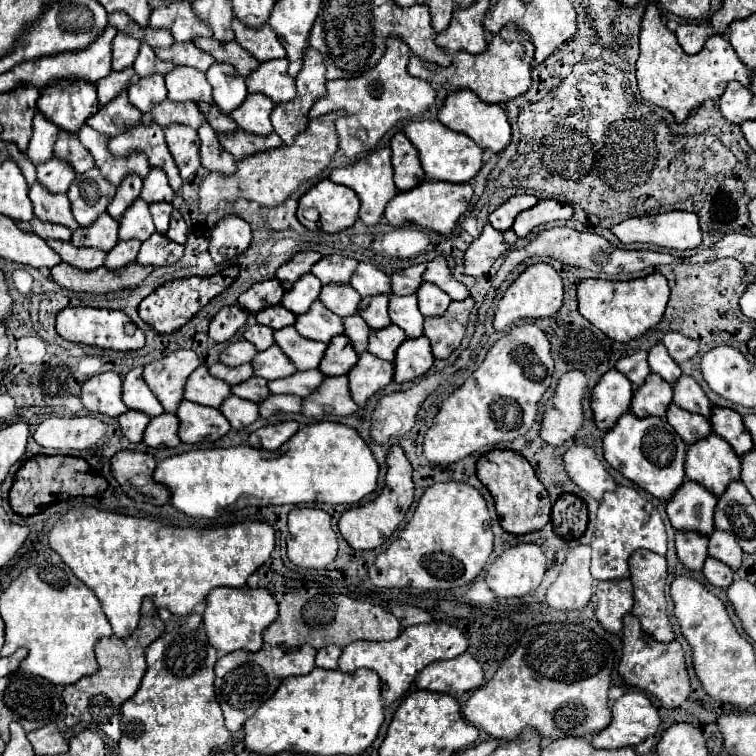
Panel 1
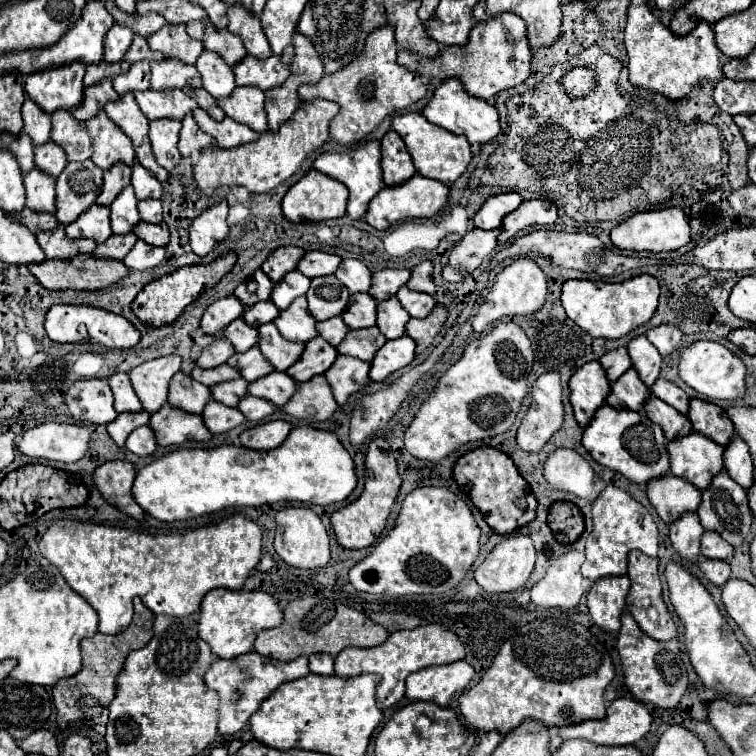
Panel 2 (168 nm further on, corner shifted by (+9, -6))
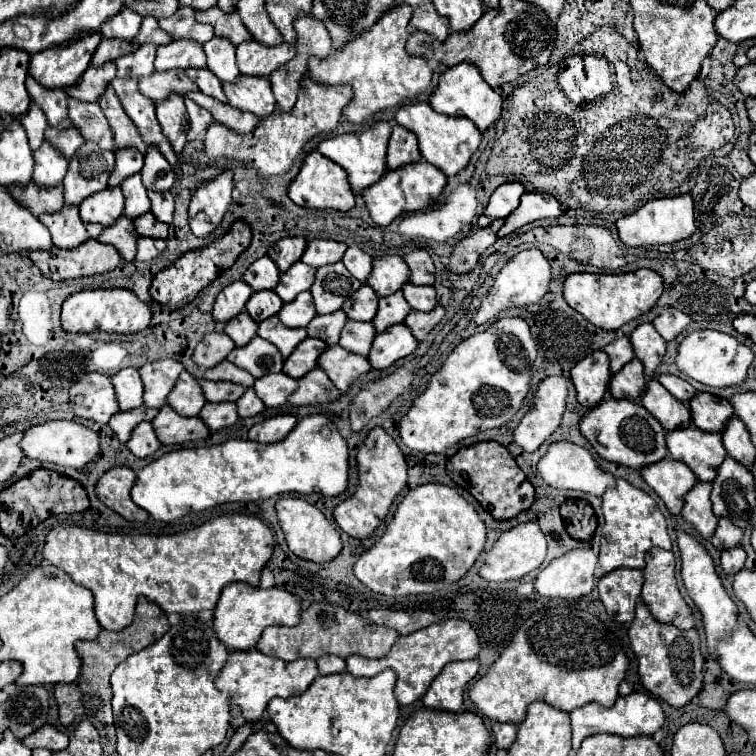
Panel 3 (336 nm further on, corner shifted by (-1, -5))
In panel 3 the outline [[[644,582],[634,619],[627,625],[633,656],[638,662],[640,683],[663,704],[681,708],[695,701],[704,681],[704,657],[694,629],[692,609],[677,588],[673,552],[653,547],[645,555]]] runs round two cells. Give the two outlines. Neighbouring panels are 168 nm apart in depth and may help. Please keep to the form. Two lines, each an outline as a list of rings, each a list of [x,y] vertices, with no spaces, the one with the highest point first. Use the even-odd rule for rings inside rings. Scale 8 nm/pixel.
[[[653,547],[645,555],[645,567],[643,570],[644,582],[641,588],[640,600],[649,608],[652,617],[658,623],[674,625],[676,629],[689,630],[694,628],[692,609],[688,607],[677,588],[675,578],[675,557],[673,552]]]
[[[640,602],[635,608],[634,619],[627,625],[633,656],[638,662],[640,683],[652,697],[663,704],[681,708],[695,701],[704,681],[704,657],[700,650],[697,631],[676,629],[655,621],[649,608]]]

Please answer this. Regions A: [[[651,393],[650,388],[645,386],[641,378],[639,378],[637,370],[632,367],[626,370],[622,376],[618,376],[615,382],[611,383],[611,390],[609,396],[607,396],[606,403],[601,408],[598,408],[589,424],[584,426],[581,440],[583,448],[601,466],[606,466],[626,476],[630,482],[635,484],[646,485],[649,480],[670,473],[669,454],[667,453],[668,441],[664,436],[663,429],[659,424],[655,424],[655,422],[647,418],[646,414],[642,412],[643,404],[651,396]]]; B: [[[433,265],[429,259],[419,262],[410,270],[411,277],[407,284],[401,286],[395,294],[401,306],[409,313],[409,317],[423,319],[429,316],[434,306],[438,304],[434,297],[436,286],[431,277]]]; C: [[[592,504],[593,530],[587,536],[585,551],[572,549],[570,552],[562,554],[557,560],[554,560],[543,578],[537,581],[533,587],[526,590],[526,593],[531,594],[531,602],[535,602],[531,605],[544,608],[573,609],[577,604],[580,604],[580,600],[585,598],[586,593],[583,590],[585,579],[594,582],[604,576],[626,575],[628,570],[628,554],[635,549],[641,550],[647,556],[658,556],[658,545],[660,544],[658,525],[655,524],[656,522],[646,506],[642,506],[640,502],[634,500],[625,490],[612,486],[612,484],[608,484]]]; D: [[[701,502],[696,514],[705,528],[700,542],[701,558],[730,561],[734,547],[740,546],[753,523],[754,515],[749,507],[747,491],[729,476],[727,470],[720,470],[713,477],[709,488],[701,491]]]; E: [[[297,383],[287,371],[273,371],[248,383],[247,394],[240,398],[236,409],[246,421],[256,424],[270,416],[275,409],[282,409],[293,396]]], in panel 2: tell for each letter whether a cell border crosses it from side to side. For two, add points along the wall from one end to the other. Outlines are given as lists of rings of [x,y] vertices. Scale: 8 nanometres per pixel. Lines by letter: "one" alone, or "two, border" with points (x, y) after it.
A: two, border (606, 403), (615, 407), (641, 411)
B: two, border (406, 284), (410, 289), (425, 291), (433, 295)
C: two, border (584, 552), (585, 558), (581, 564), (581, 575), (584, 579)
D: two, border (706, 531), (708, 529), (716, 531), (733, 547)
E: two, border (247, 394), (266, 399), (276, 408)

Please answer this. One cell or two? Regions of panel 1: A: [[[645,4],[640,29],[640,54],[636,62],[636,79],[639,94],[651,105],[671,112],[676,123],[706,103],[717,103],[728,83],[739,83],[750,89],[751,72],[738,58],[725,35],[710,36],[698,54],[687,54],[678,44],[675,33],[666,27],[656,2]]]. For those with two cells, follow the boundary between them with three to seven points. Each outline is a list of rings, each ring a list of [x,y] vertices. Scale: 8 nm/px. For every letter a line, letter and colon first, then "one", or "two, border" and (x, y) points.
A: one

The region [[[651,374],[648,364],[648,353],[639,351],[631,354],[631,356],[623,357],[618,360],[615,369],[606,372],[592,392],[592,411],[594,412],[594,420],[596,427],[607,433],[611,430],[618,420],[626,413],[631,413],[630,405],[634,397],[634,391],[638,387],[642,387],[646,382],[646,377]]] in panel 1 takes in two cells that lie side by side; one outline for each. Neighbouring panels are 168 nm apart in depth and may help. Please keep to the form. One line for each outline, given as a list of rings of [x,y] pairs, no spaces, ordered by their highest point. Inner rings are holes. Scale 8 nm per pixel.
[[[639,351],[631,354],[631,356],[623,357],[618,360],[615,370],[626,376],[635,389],[642,387],[646,382],[646,377],[651,374],[648,364],[648,353]]]
[[[615,369],[606,372],[595,385],[591,394],[591,408],[596,427],[607,433],[623,415],[631,413],[635,387]]]

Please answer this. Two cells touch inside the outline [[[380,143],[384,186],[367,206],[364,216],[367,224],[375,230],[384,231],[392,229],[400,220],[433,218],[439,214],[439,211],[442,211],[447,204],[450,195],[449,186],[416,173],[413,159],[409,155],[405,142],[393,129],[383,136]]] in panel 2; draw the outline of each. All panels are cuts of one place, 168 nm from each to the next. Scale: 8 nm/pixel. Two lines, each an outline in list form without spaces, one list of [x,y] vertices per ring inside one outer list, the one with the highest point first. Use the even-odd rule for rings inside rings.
[[[393,129],[389,130],[380,143],[384,185],[396,186],[416,174],[413,159],[397,132],[394,132]]]
[[[418,173],[413,174],[409,180],[396,186],[384,185],[369,202],[364,219],[375,230],[384,231],[392,229],[400,220],[433,218],[445,208],[450,195],[449,190],[448,185],[438,180],[425,178]]]

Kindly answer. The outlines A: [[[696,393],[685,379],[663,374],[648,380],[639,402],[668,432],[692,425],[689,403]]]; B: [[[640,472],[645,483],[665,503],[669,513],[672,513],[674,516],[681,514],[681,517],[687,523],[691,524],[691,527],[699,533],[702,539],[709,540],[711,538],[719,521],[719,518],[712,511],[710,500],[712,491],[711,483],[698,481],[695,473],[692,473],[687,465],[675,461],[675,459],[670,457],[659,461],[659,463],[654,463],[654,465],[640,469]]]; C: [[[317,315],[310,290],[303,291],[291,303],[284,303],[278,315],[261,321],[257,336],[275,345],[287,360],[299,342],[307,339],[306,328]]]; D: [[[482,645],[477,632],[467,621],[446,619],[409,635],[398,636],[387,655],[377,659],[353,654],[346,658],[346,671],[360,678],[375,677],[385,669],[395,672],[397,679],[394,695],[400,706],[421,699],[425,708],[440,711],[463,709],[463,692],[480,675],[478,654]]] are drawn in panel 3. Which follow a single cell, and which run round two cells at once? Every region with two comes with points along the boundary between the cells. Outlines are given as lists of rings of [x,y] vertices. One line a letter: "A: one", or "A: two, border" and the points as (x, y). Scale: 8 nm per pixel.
A: two, border (657, 377), (678, 400), (688, 406)
B: two, border (698, 482), (684, 495), (681, 513)
C: two, border (278, 315), (278, 318), (286, 326), (293, 328), (302, 327), (305, 329)
D: two, border (477, 658), (450, 661), (430, 681), (421, 698)

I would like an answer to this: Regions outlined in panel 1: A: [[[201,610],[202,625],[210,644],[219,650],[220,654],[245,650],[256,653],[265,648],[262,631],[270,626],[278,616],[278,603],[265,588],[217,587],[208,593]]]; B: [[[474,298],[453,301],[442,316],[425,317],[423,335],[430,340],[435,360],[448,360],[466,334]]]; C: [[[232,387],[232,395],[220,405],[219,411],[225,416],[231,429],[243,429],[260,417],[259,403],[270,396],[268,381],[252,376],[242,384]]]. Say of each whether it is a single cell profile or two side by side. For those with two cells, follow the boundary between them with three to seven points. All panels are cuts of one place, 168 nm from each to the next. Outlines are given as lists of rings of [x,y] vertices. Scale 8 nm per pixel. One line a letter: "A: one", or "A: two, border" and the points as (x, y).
A: one
B: one
C: two, border (232, 395), (235, 394), (258, 404)

